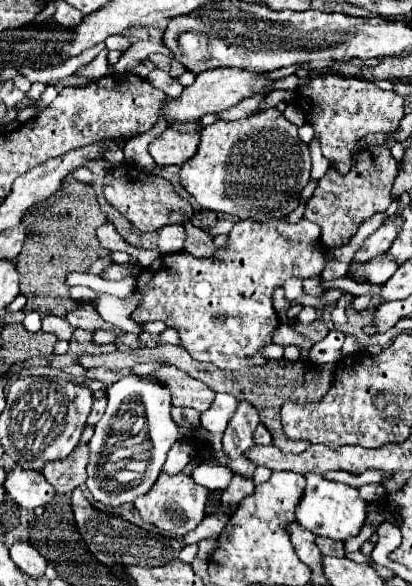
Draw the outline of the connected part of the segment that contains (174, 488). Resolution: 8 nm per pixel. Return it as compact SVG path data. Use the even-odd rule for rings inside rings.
M161 473L161 477L157 477L157 483L153 483L153 489L149 489L149 493L137 497L135 509L141 513L141 517L145 521L155 523L159 529L171 531L175 537L183 537L203 521L207 495L209 495L209 489L203 485L197 485L191 479L191 475Z

